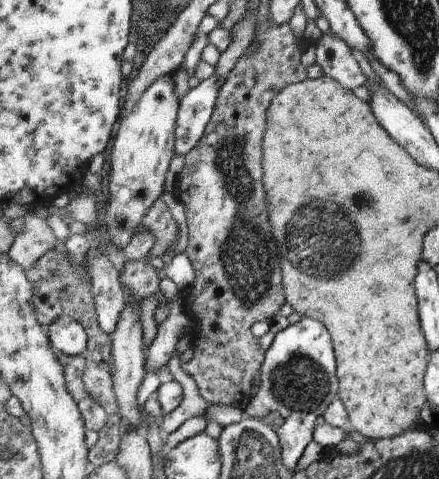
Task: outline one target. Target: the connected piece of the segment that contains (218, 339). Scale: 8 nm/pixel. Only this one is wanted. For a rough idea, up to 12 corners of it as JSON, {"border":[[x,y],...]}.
{"border":[[267,22],[178,188],[200,322],[181,367],[246,403],[284,304],[262,188],[271,100],[306,79]]}

